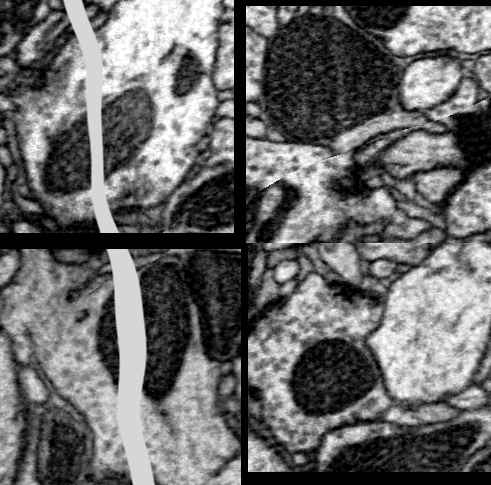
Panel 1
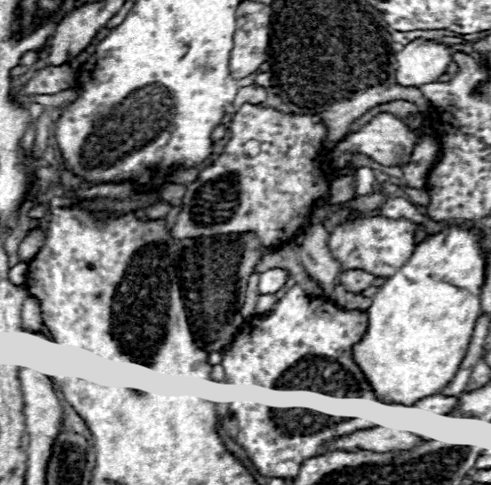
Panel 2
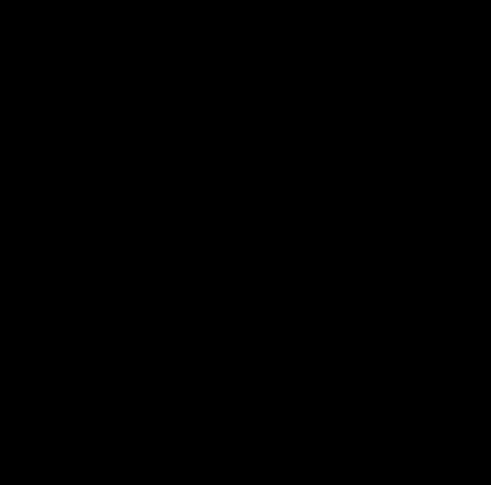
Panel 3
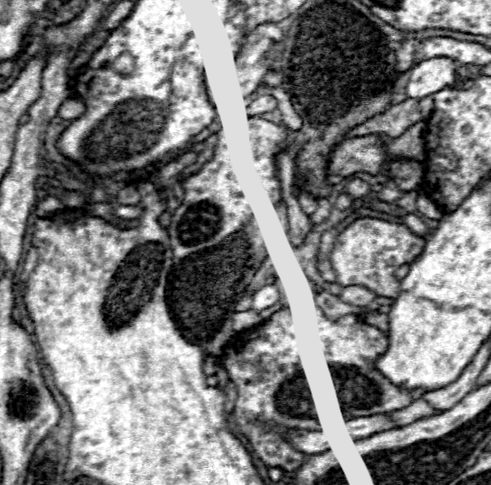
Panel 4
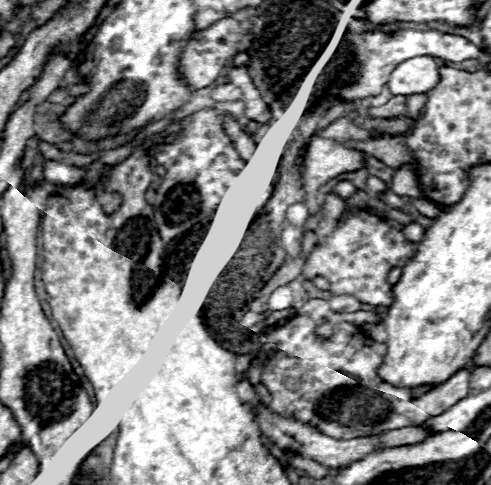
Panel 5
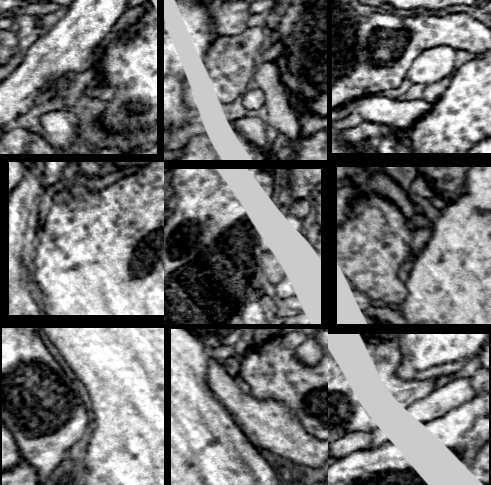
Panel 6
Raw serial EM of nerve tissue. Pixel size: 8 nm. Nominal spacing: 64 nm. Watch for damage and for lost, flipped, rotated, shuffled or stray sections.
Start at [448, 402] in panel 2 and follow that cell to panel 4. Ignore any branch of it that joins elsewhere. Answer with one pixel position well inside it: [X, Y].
[417, 411]

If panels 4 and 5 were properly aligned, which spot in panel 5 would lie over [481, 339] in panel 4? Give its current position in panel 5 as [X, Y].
[473, 345]

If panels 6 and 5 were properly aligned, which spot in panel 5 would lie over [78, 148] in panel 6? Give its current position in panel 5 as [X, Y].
[68, 136]

